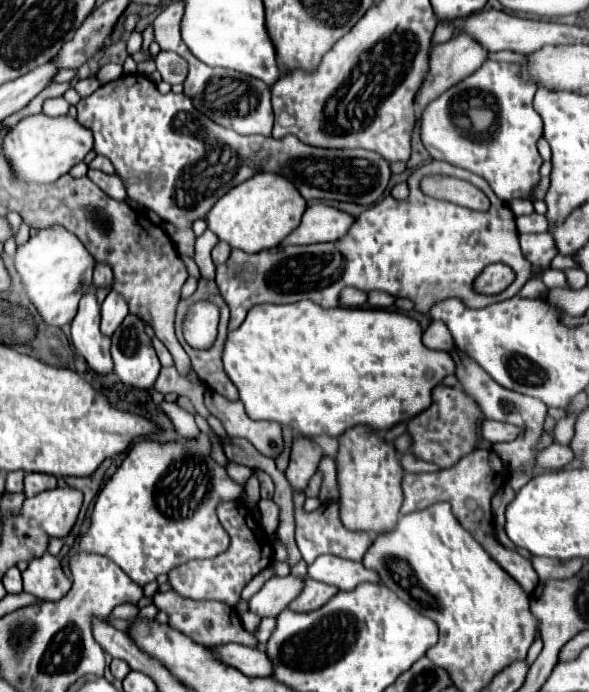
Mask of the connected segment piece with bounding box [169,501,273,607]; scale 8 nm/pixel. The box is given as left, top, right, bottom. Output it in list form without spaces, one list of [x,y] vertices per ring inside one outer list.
[[[231,501],[231,503],[221,503],[217,507],[217,515],[221,525],[225,527],[225,531],[231,537],[231,547],[213,557],[213,559],[195,559],[189,561],[185,565],[179,565],[175,569],[169,571],[169,583],[173,585],[173,589],[189,599],[215,599],[215,601],[223,601],[231,607],[237,605],[243,587],[259,573],[267,567],[267,563],[271,563],[271,539],[265,535],[265,531],[257,525],[257,521],[253,519],[253,515],[249,513],[249,509],[245,509],[245,505],[241,501]]]

